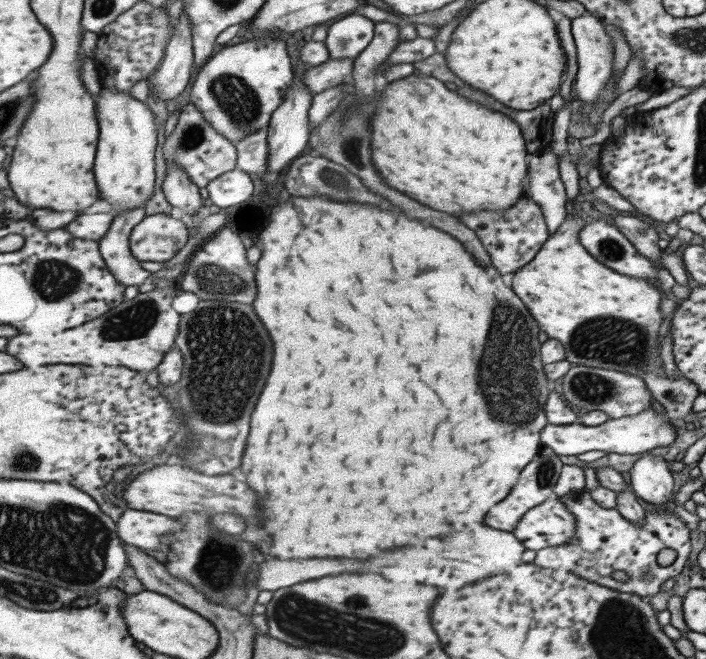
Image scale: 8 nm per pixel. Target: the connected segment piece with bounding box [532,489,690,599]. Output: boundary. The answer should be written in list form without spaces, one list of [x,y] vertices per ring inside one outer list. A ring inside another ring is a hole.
[[[586,489],[570,491],[555,497],[563,503],[566,511],[573,515],[574,533],[573,536],[563,544],[536,550],[532,560],[535,566],[553,570],[564,569],[589,582],[594,582],[595,584],[605,586],[614,591],[635,594],[644,599],[657,594],[657,592],[661,591],[660,586],[662,582],[665,582],[668,578],[677,576],[677,572],[681,572],[681,568],[683,568],[683,564],[685,564],[685,560],[687,560],[687,556],[689,556],[690,553],[690,538],[687,527],[685,527],[683,521],[673,513],[671,505],[644,511],[644,522],[643,525],[641,525],[627,522],[614,508],[601,508],[601,505],[593,502],[592,496]],[[663,548],[675,550],[676,559],[668,566],[660,566],[655,561],[657,552],[663,550]],[[617,570],[619,570],[619,572],[625,572],[628,576],[628,580],[625,580],[625,582],[614,580],[611,574],[617,572]],[[643,572],[648,572],[649,578],[643,578]]]

